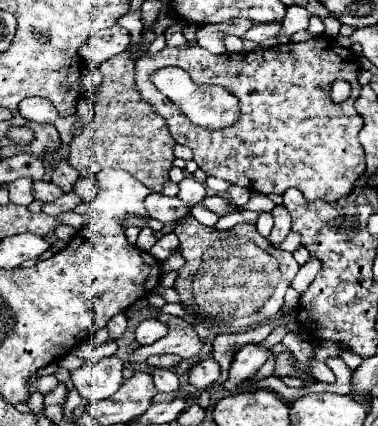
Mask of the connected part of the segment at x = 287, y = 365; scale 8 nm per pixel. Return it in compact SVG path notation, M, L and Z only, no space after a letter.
M280 352L276 354L276 364L274 364L274 376L284 378L284 376L294 376L294 354L292 352Z

